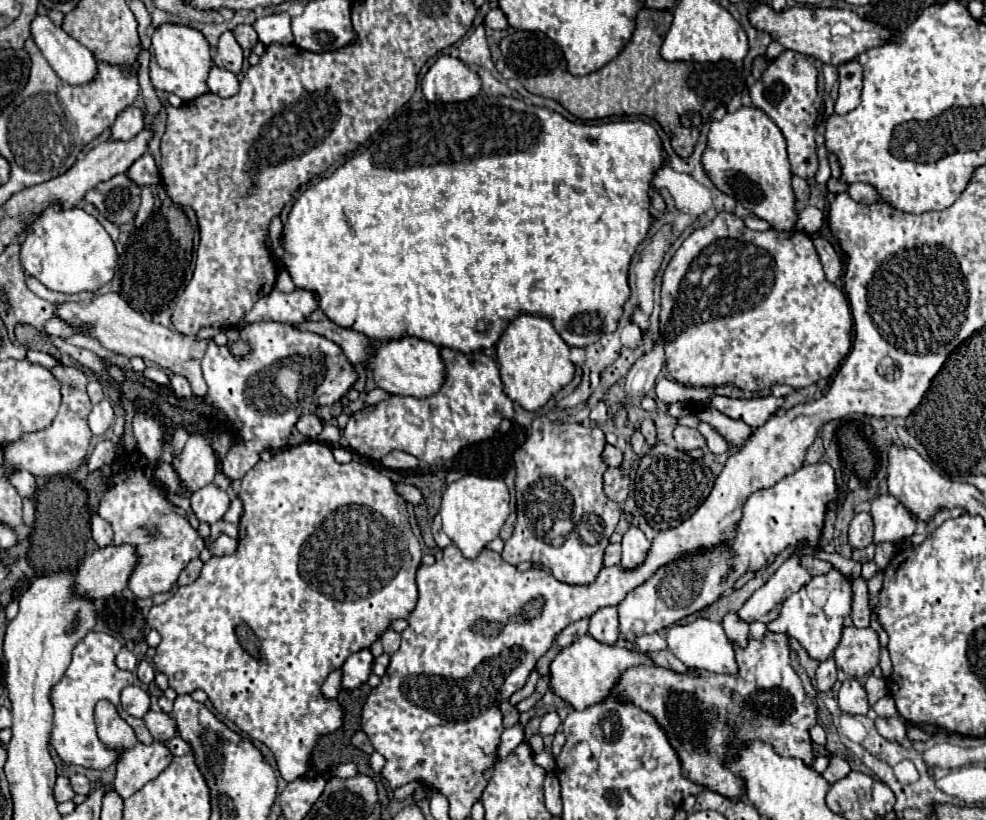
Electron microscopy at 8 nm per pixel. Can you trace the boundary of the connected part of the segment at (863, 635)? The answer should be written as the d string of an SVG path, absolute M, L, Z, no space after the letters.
M848 626L832 654L836 666L850 676L866 676L880 660L880 642L874 628Z

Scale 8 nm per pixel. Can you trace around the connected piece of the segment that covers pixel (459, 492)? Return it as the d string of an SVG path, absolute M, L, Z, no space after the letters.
M466 474L460 480L448 484L442 496L442 506L440 506L442 530L462 550L466 558L476 558L478 552L498 536L502 524L506 522L510 514L508 500L510 500L508 488L502 478Z

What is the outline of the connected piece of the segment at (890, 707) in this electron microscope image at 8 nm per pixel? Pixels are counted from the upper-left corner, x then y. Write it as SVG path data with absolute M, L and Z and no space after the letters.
M884 696L880 698L876 704L874 704L874 712L882 718L888 718L888 716L894 716L896 714L896 706L894 706L894 700L890 696Z

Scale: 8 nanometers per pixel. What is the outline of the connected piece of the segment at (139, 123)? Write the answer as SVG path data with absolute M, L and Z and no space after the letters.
M136 106L122 110L112 126L112 140L132 140L144 128L144 112Z

